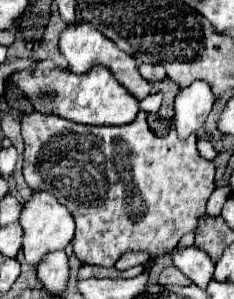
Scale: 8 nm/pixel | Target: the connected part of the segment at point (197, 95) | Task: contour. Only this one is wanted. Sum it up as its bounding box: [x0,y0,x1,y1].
[172,82,214,138]

